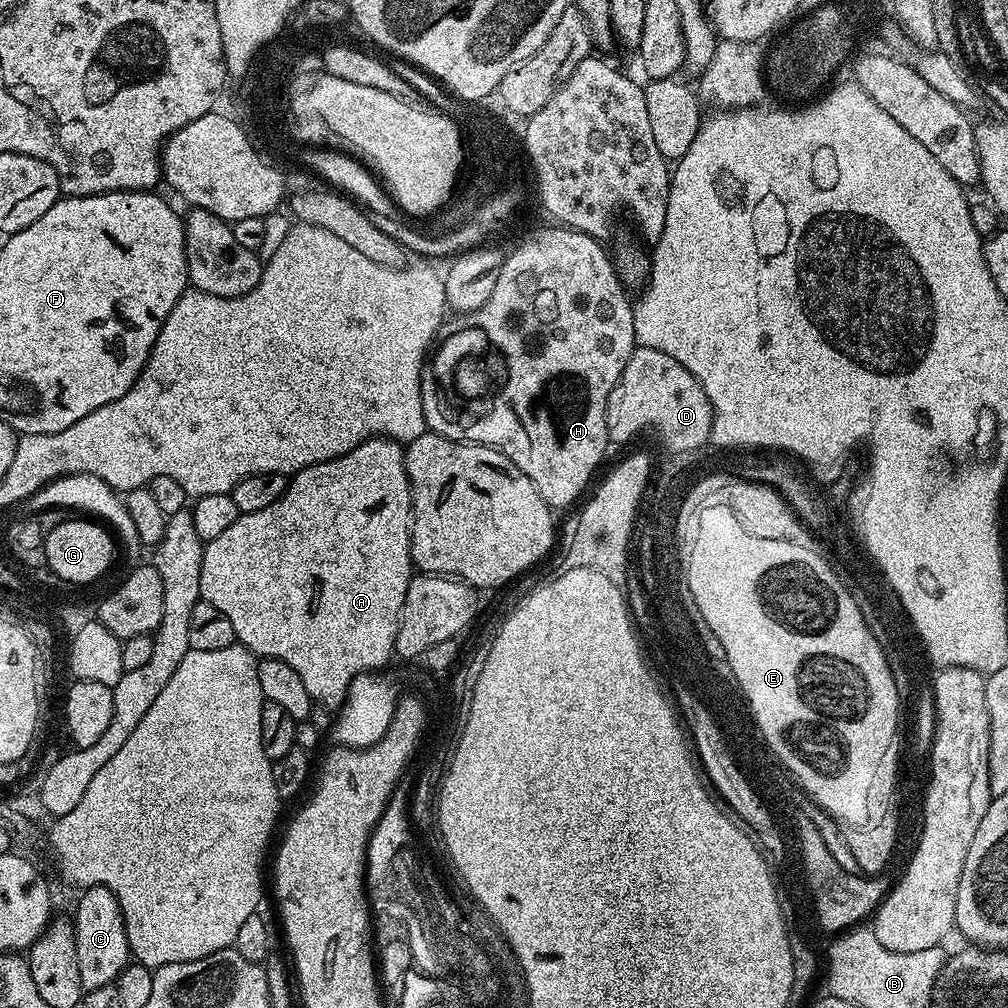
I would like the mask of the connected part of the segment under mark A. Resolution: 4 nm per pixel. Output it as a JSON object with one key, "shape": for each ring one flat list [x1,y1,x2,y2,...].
{"shape":[[373,438,338,458,306,466,289,479,288,489,284,491,282,498,278,498,278,502,270,502,266,510,237,515,234,526,228,527,223,534,218,534,218,538,207,541,202,558,200,595,203,600,210,602,210,606,222,610,222,614,230,618,230,626,234,626,237,641,249,649,253,656,284,660,286,666,294,666,294,670,298,670,298,678,302,678,303,684,306,685,306,694,310,694,313,702,329,710,339,710,347,698,352,679,364,673,375,673,384,668,382,666,388,659,393,659,400,611,406,602,406,590,413,575,412,487,404,465,404,448,395,440]]}

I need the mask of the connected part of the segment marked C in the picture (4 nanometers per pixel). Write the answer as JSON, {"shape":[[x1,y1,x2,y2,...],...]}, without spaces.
{"shape":[[101,884,83,889,73,917,78,972,86,992,109,987,130,962,131,952,126,938,125,918,117,896]]}

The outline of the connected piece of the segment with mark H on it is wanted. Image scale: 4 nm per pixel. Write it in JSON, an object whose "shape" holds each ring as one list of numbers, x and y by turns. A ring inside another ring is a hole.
{"shape":[[563,226,551,227,538,229,529,240,522,241,512,253,509,251,505,255,504,265,500,267,498,274,498,282,494,282,494,294,490,294,486,306,482,306,480,311,475,313,476,324,450,333,444,341,443,339,439,341,440,349,438,344,435,351,431,353,430,375,421,376,420,393,424,423,431,431,451,440,463,440,470,444,489,444,490,447,505,452,510,462,514,462,514,466,518,466,518,470,522,470,522,474,526,474,530,482,534,482,544,501,553,509,559,510,567,504,574,503,580,495,581,497,585,495,584,487,588,483,589,485,593,483,592,475,595,474,596,467,603,462,604,451,610,448,606,426,606,406,610,398,610,390,614,390,618,378,622,378,626,362,632,357,638,345,634,334,632,313,634,304,631,299,628,301,629,293,620,283,613,257,604,253,605,245,584,232,575,232,574,229]]}

